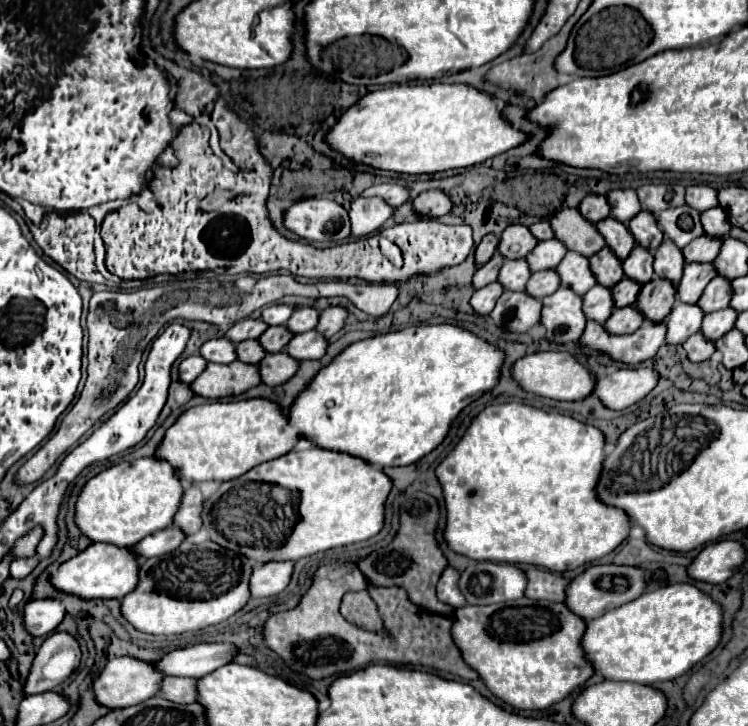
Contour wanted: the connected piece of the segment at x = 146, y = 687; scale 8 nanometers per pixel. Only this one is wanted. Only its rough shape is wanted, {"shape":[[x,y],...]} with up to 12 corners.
{"shape":[[109,660],[93,680],[109,710],[157,694],[163,674],[151,662]]}

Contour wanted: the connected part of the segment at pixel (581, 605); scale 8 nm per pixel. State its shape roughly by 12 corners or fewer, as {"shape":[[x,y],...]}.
{"shape":[[589,566],[565,588],[567,608],[599,618],[647,580],[633,566]]}

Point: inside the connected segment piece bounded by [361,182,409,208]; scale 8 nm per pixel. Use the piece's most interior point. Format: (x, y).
(394, 194)

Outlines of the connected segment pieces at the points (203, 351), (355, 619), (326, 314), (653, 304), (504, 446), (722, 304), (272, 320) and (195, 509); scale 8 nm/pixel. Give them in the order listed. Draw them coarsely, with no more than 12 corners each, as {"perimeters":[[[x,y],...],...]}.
{"perimeters":[[[227,338],[207,340],[199,354],[207,362],[231,364],[235,344]],[[351,592],[341,616],[365,630],[375,630],[369,592]],[[329,306],[319,314],[315,330],[331,338],[345,324],[347,310]],[[653,278],[639,290],[635,308],[645,320],[665,322],[675,284]],[[483,408],[435,468],[447,548],[575,570],[629,518],[603,434]],[[713,278],[697,306],[717,312],[729,306],[731,282]],[[273,304],[263,308],[267,326],[285,324],[293,306]],[[183,486],[179,510],[173,516],[185,536],[201,528],[203,494]]]}

